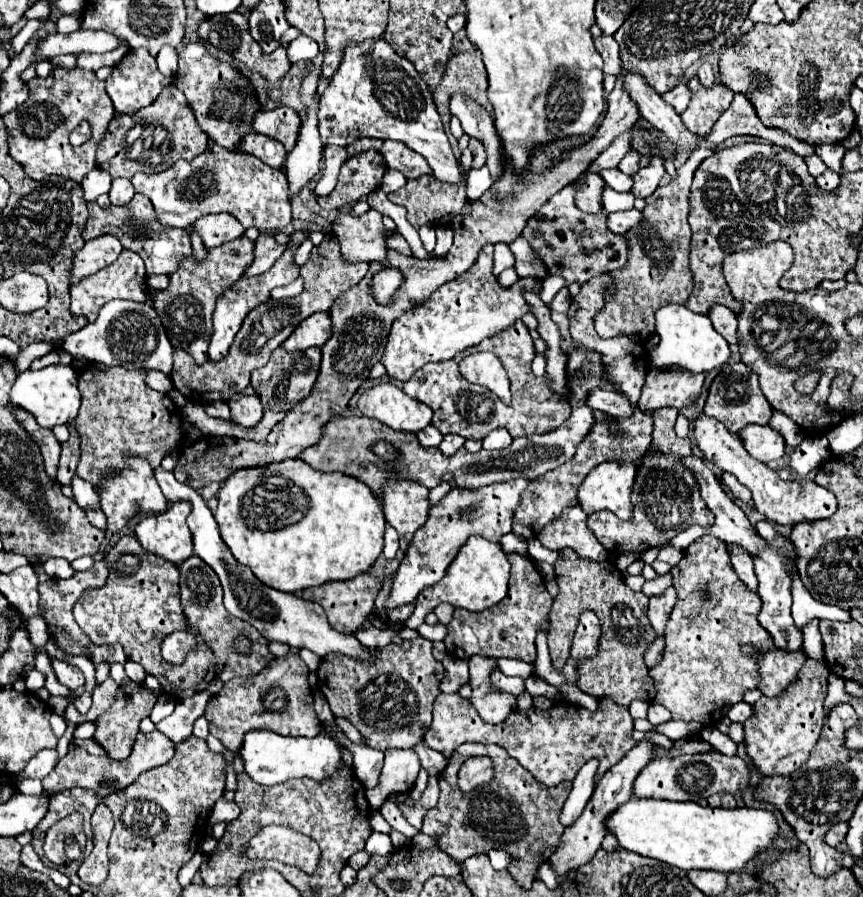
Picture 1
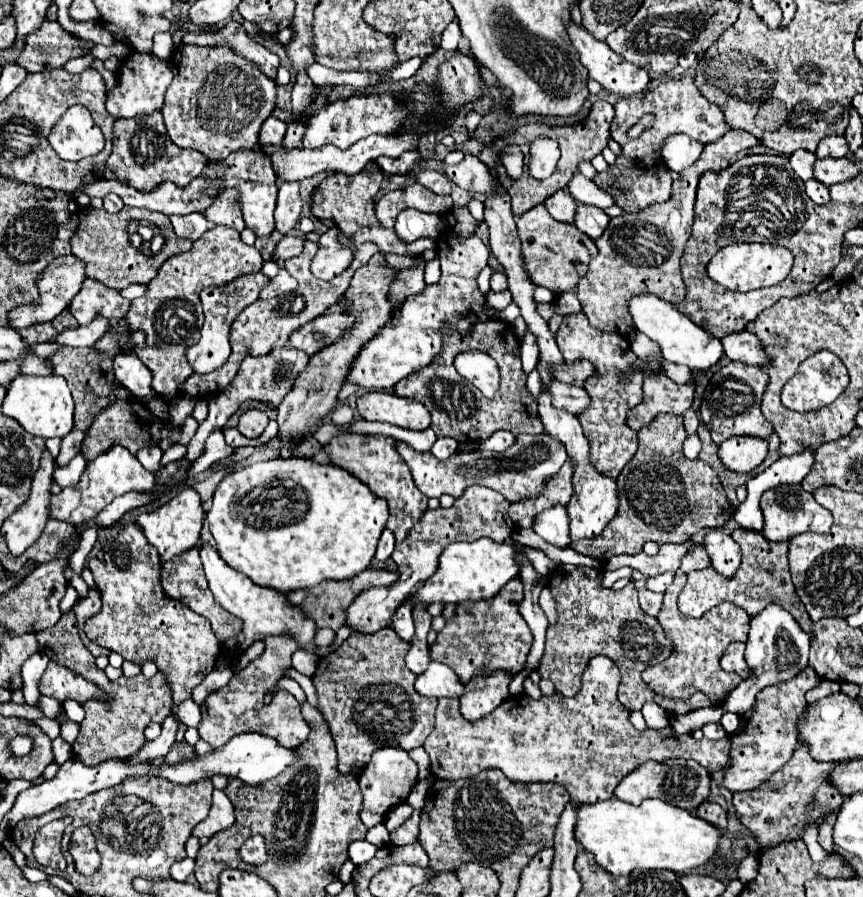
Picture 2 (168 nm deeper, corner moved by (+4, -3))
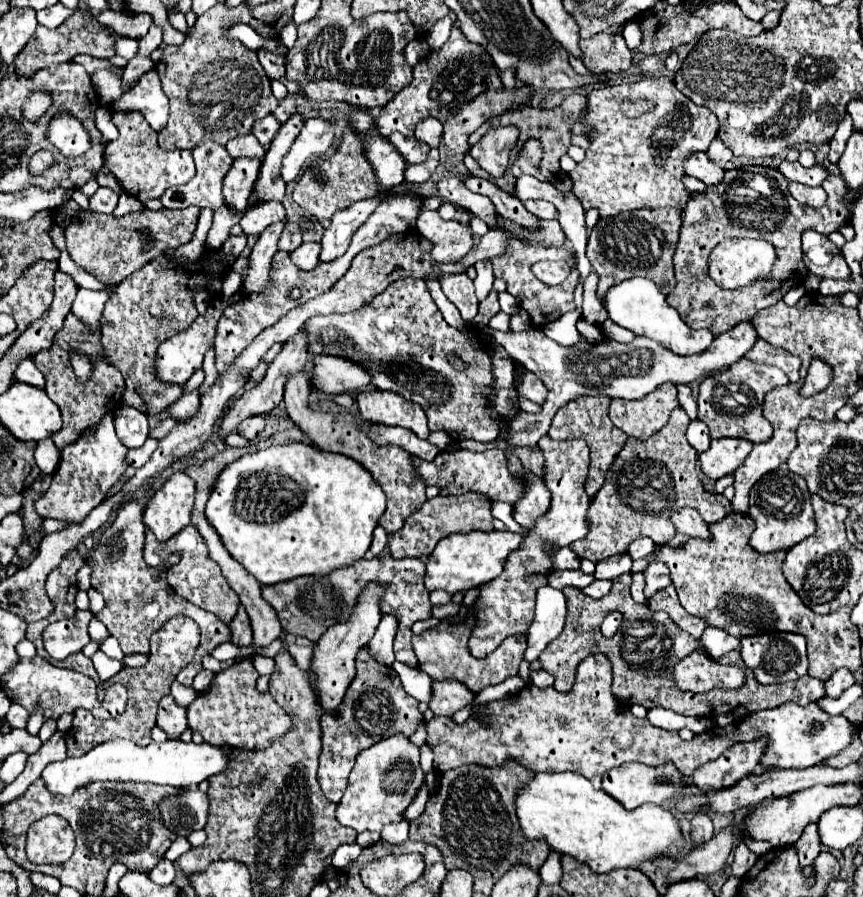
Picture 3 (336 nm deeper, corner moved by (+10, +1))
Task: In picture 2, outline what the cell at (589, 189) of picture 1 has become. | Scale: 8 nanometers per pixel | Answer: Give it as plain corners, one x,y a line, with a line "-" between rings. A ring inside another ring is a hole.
558,190
546,200
546,208
550,214
562,222
574,222
574,214
578,208
578,200
570,194
570,190

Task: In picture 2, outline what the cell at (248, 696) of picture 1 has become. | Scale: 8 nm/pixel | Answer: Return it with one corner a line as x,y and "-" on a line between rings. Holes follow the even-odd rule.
266,638
264,642
266,642
264,654
252,660
244,670
236,672
224,688
212,692
200,706
202,720
198,732
200,738
206,740
212,748
220,748
232,736
244,732
262,732
266,736
276,738
284,746
300,746
310,734
310,726
302,716
300,702
290,692
276,690
278,680
286,676
288,668
292,668
290,658
298,650
298,646
294,646
290,638
-
266,692
274,692
270,704
264,702

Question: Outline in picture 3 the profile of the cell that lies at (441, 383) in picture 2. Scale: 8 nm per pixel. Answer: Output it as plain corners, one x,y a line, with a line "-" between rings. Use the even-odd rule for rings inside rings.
412,278
394,282
394,286
388,286
376,302
364,306
364,310
312,318
306,326
310,334
310,356
330,354
364,366
378,390
390,390
420,404
432,432
444,430
452,436
478,442
496,440
500,420
492,418
492,412
484,406
482,398
482,392
492,384
492,360
484,340
478,336
482,348
472,350
468,338
444,322
424,282
412,282
-
450,356
460,358
464,370
456,370

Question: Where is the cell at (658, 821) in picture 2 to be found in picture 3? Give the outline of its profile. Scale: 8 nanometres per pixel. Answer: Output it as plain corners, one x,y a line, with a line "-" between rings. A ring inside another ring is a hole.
536,772
530,782
526,782
516,792
516,814
520,828
528,840
544,840
550,850
558,854
568,854
580,864
590,866
592,872
610,872
614,868
636,868
658,856
676,856
680,852
682,834
674,816
658,804
644,804
634,810
626,810
602,790
592,788
592,784
576,772

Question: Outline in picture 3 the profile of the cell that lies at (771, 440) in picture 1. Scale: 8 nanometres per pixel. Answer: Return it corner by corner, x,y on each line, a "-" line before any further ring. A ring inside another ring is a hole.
738,438
712,440
710,448
698,454
700,470
712,480
718,480
726,474
734,474
734,470
746,460
750,450
752,442
740,442

